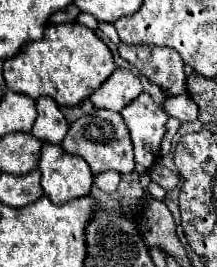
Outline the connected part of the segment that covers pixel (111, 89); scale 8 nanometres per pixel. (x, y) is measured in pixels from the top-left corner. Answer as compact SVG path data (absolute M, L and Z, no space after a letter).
M116 69L92 95L90 101L98 109L122 111L142 93L140 77L130 69Z

